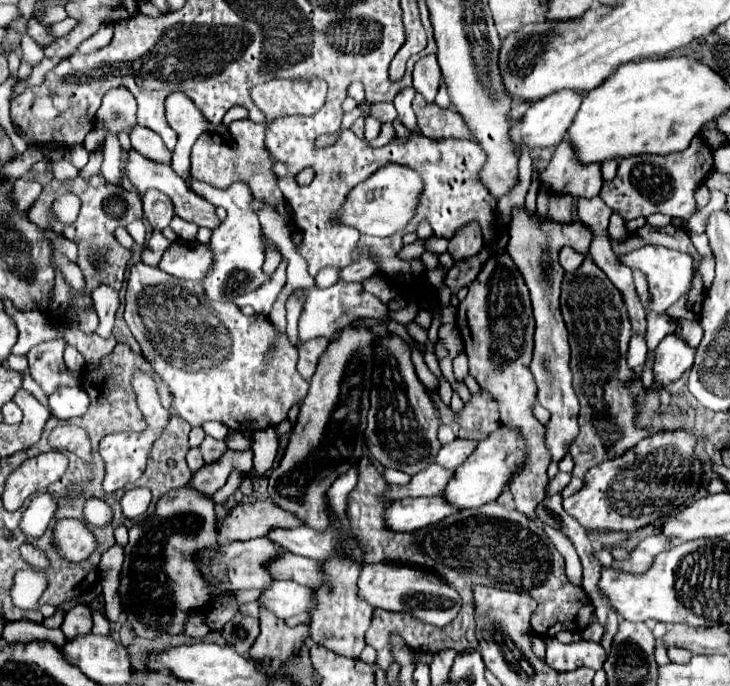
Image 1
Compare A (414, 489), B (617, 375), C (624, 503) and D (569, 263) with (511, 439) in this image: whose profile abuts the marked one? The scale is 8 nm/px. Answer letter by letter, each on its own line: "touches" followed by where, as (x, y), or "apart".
A: touches (446, 483)
B: apart
C: apart
D: apart

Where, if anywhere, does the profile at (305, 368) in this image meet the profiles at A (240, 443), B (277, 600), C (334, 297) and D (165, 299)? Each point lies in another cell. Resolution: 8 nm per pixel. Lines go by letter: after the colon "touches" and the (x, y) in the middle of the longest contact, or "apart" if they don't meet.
A: apart
B: apart
C: touches (314, 337)
D: touches (296, 367)

